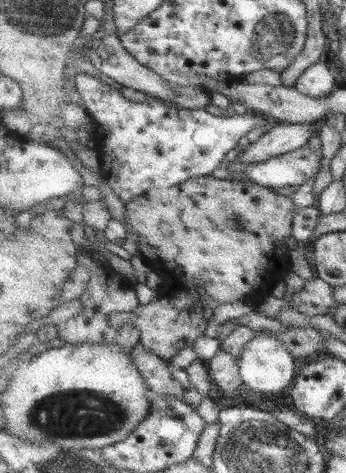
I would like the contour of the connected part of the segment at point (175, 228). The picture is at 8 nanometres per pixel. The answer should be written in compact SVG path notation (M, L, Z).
M203 176L175 187L148 191L127 204L127 223L131 235L139 235L141 253L148 266L160 274L164 282L159 290L159 300L149 305L141 304L134 311L137 317L134 323L141 328L142 344L147 351L170 361L181 349L194 347L197 339L205 335L221 305L243 301L258 306L265 296L271 295L276 280L291 271L289 237L295 235L295 215L300 210L292 202L291 196L255 182L249 185L238 179Z

